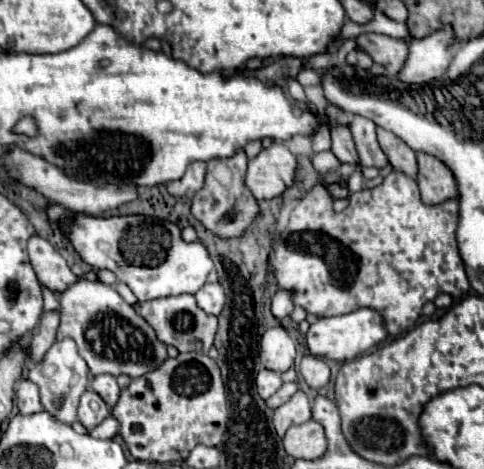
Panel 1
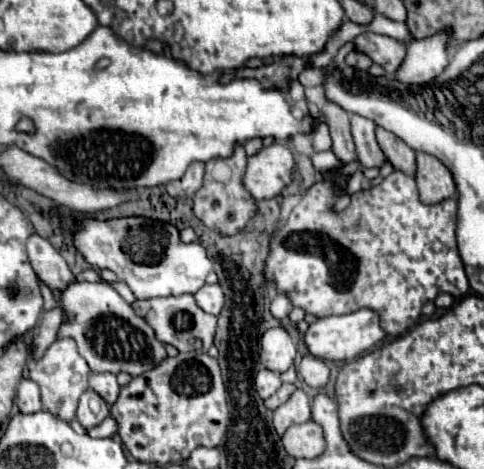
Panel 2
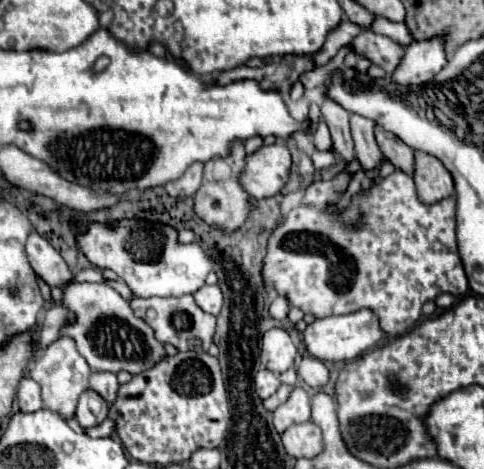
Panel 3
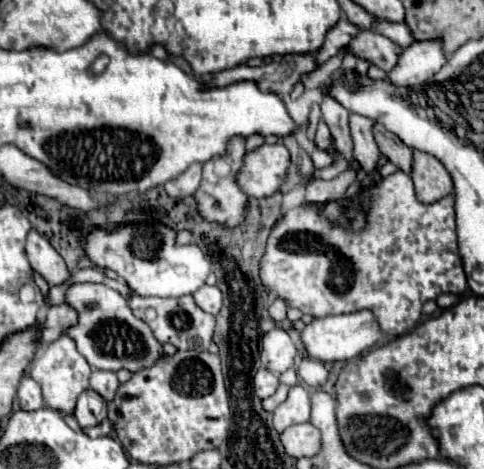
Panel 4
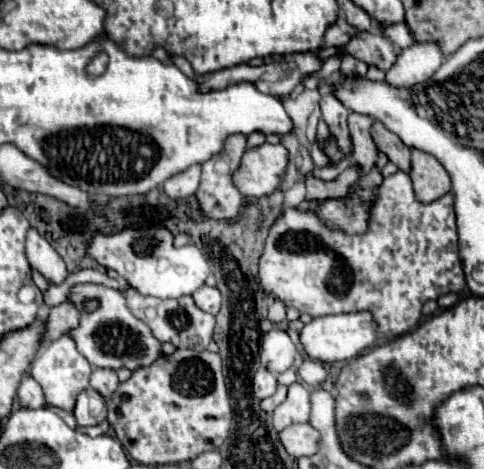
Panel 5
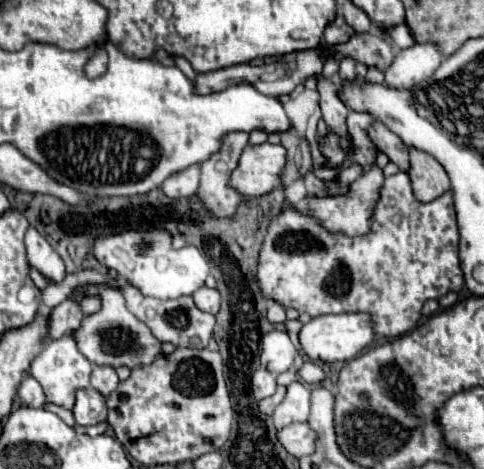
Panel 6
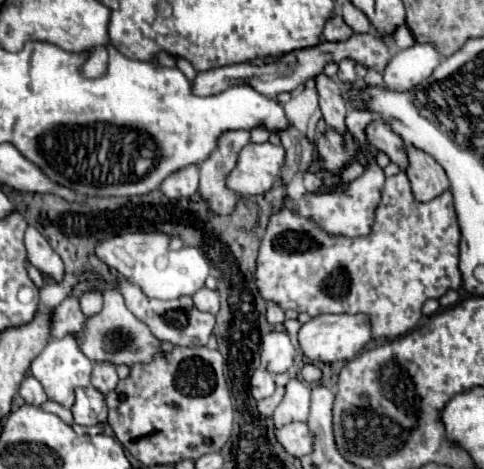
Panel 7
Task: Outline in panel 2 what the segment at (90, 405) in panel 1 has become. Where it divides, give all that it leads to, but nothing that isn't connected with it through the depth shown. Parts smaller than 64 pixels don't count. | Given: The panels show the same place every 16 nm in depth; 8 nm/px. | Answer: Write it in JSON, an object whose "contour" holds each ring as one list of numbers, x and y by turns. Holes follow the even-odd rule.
{"contour":[[92,388,86,390,86,392,80,396,78,422,80,422,86,430,98,426,108,414,110,414,108,404,106,404,96,392,92,392]]}

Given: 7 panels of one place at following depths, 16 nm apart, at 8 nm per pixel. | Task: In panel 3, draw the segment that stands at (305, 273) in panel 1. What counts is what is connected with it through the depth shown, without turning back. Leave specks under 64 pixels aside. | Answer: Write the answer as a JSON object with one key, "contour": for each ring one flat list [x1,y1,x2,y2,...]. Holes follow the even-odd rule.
{"contour":[[337,159,338,162,330,168,320,171,320,180,316,180,312,186,306,188,306,194,304,194,304,200,300,202,300,206,292,208,290,214,288,214,288,220,278,226,272,236,270,236,270,242,268,242,268,254,264,258,264,268,262,268,262,276,264,276,264,282,268,286,272,286,278,294,286,296,290,300,292,306,298,306,304,314,314,314,316,318,324,318,324,316,332,316,332,314,350,314,350,312,356,312,360,308,370,308,372,312,376,312,376,316,380,318,380,328,388,334,388,336,402,336,406,334,408,330,414,328,414,324,418,322,420,318,420,312,422,312,422,306,424,302,428,300,434,300,438,294,442,292,448,292,456,298,462,298,466,292,468,292,468,278,464,274,464,266,462,266,462,260,458,256,458,248,456,248,456,198,444,198,442,202,436,202,436,204,422,204,418,200,418,192,416,192,416,184,412,180,412,176,396,170,392,172,390,176,386,176,380,184,372,186,370,190,362,190,358,194,352,196,352,200,344,201,340,199,346,192,350,181,340,181,338,176,343,177,343,172,347,163,344,160],[334,204,339,214,332,214,328,208]]}

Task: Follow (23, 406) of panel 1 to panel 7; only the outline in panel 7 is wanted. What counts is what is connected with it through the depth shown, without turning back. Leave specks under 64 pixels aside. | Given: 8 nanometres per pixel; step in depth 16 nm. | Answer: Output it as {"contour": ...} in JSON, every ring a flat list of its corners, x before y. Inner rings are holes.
{"contour":[[30,374,24,378,18,394,20,394,20,398,22,398,26,404,36,406,36,408,42,406,42,404,48,400,46,394,44,394,44,388,40,386,40,382,38,382,34,376,30,376]]}

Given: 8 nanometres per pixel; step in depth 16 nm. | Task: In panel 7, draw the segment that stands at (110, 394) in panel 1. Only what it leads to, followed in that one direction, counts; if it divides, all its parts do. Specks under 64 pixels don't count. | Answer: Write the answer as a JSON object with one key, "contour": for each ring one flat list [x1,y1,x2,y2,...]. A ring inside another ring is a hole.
{"contour":[[94,364,92,386,96,390,100,390,106,396,116,388,116,384,118,384,118,374,116,368,112,368,112,364]]}

